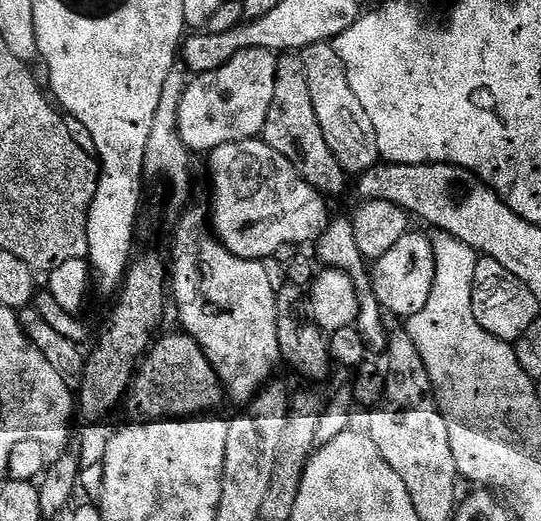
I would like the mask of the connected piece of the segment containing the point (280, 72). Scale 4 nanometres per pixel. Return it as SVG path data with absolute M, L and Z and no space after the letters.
M301 56L278 57L276 91L272 95L272 107L268 111L268 119L260 137L268 147L287 157L298 174L319 193L333 198L332 196L338 197L345 191L348 174L340 167L336 155L332 155L324 140L324 131L320 131L316 111L312 108L312 94L308 91L308 74L304 71Z

